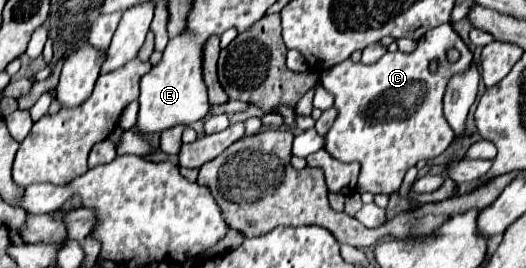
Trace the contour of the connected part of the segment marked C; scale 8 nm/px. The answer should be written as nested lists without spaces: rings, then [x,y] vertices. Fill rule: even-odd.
[[[442,24],[438,28],[432,28],[418,40],[418,48],[412,54],[402,54],[402,52],[386,52],[376,64],[362,64],[362,62],[352,62],[344,60],[342,64],[326,70],[320,74],[322,86],[336,98],[334,106],[338,108],[338,118],[332,124],[332,128],[324,136],[324,150],[334,156],[340,162],[360,162],[360,178],[356,190],[370,192],[370,194],[394,194],[402,186],[404,174],[408,168],[416,166],[418,160],[430,160],[440,156],[450,142],[454,140],[454,132],[450,124],[444,118],[442,112],[442,98],[446,84],[452,74],[464,72],[472,60],[472,52],[468,46],[462,42],[462,38],[452,30],[452,24]],[[448,48],[458,48],[460,60],[448,62],[446,60],[446,50]],[[432,60],[438,60],[436,72],[430,70]]]

